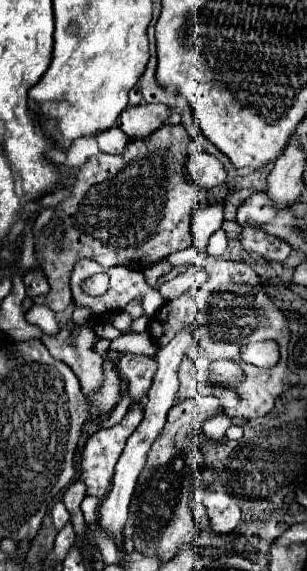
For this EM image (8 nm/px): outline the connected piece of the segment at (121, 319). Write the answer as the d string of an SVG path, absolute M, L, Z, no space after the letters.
M121 311L121 313L117 313L115 317L113 317L113 323L111 323L115 329L119 329L119 333L121 335L127 335L127 333L133 333L131 331L131 325L133 325L133 317L129 315L129 313L125 313L125 311Z

